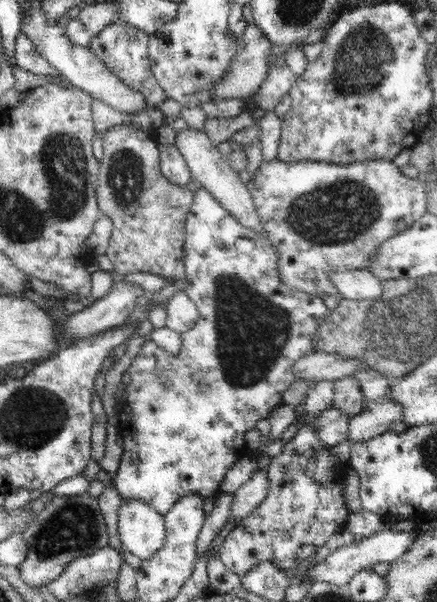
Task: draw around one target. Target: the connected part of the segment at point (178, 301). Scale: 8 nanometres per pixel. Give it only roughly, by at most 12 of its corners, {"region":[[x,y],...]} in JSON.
{"region":[[184,291],[167,301],[168,329],[184,335],[198,321]]}

